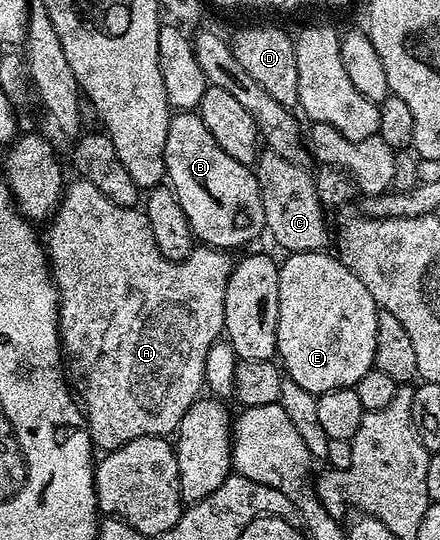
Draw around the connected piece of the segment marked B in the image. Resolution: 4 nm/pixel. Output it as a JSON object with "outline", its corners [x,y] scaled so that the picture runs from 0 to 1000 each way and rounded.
{"outline":[[[448,204],[389,211],[368,289],[382,344],[393,350],[400,372],[409,372],[409,387],[418,387],[418,402],[427,402],[427,417],[452,452],[498,461],[550,457],[605,428],[600,383],[593,380],[593,354],[580,319],[561,304],[536,298],[536,291],[518,291],[518,283],[491,269],[491,254],[473,246],[473,231],[464,231]]]}

